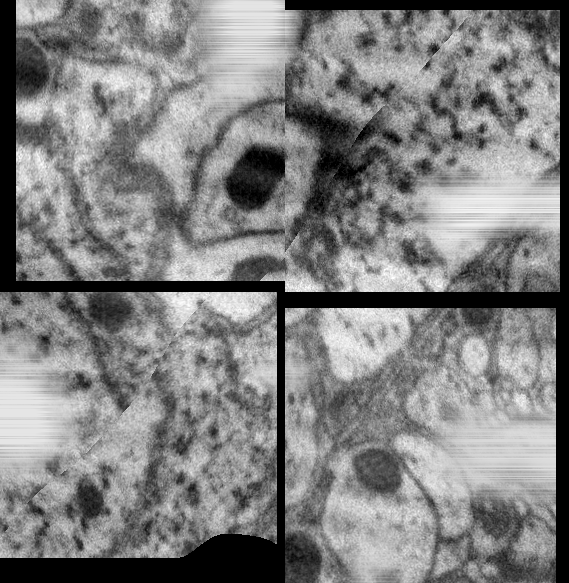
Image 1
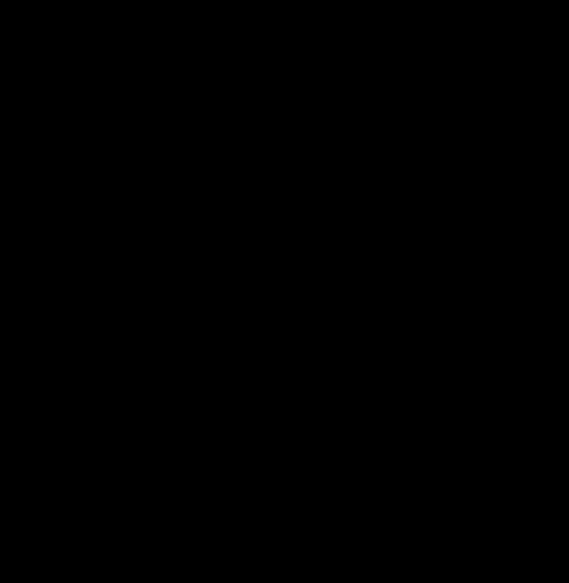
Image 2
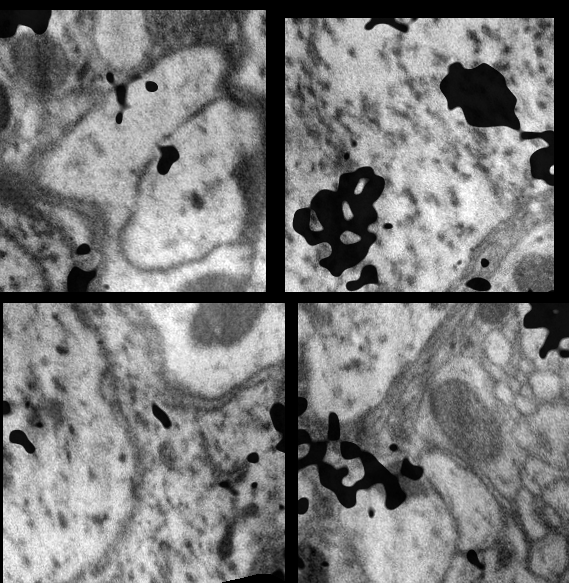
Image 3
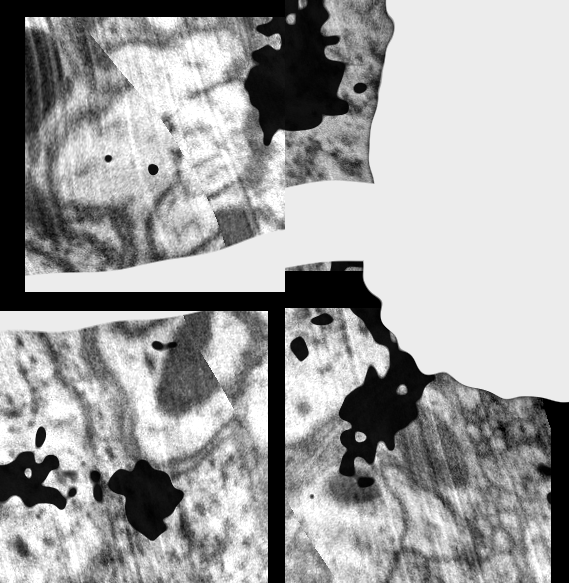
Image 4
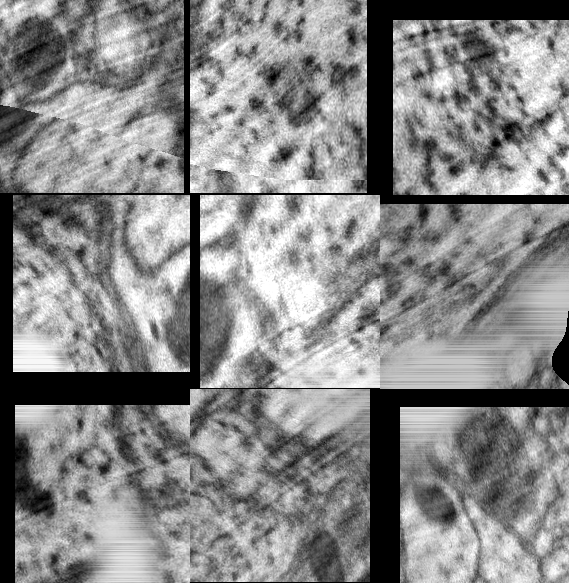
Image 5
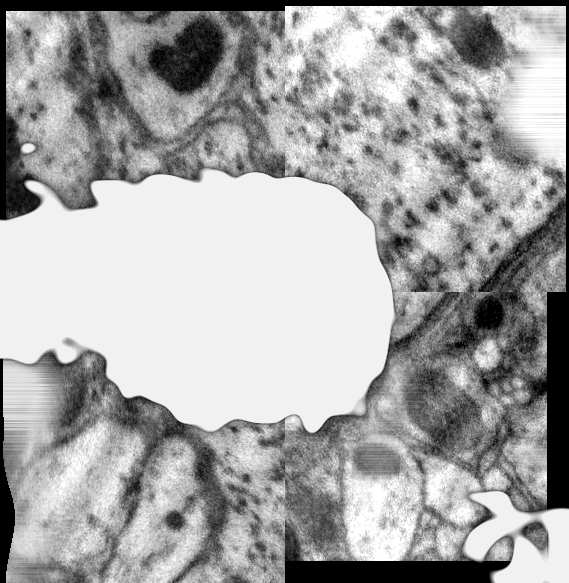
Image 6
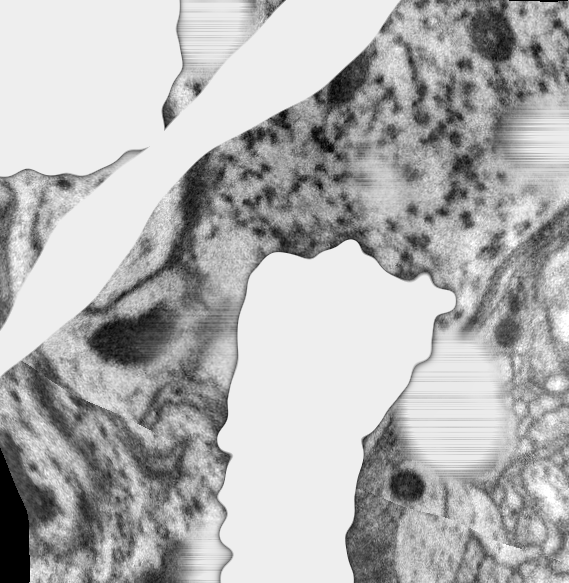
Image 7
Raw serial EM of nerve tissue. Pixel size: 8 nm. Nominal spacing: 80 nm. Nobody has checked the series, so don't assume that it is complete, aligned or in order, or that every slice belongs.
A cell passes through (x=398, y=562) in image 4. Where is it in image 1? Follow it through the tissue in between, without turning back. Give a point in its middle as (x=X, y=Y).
(x=451, y=554)

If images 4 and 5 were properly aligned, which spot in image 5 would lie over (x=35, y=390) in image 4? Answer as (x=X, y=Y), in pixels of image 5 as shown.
(x=70, y=308)

